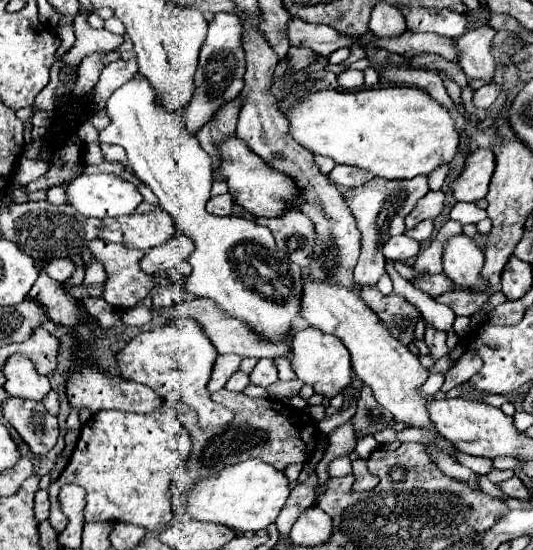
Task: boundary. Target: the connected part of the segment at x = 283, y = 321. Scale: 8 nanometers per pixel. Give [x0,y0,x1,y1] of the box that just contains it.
[99,73,301,343]

